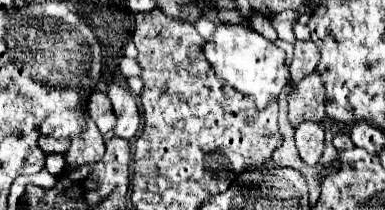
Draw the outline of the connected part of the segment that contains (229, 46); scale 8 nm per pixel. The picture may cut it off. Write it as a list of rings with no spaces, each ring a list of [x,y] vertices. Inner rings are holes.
[[[235,24],[221,26],[221,30],[217,30],[215,36],[211,36],[203,46],[203,54],[211,62],[215,76],[231,84],[237,92],[255,98],[259,110],[279,100],[279,94],[291,80],[289,70],[285,66],[285,52],[277,48],[273,42],[265,40],[259,32],[249,30],[245,26]]]

